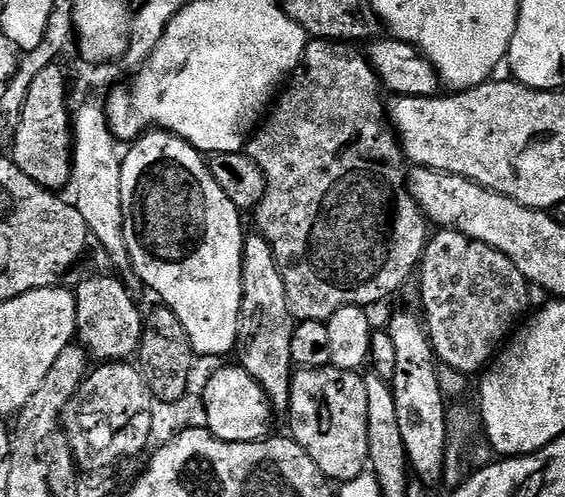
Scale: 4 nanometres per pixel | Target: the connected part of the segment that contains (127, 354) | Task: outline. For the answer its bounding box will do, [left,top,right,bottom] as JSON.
[75,276,144,362]

